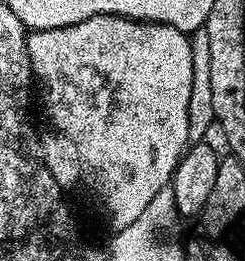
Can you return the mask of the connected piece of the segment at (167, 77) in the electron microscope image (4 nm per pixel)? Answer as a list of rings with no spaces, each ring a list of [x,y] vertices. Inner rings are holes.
[[[92,17],[83,23],[75,23],[71,27],[58,29],[39,29],[30,32],[25,38],[25,51],[29,55],[29,66],[33,68],[35,85],[41,88],[41,101],[45,104],[45,117],[53,130],[42,136],[39,141],[39,153],[45,166],[51,171],[53,178],[63,187],[69,185],[86,185],[95,196],[101,200],[101,209],[105,212],[105,221],[110,230],[116,231],[123,227],[131,227],[139,215],[172,182],[173,173],[177,164],[187,152],[191,141],[189,123],[189,105],[194,104],[193,99],[193,49],[189,46],[190,38],[170,25],[154,25],[151,21],[133,21],[130,17]]]

